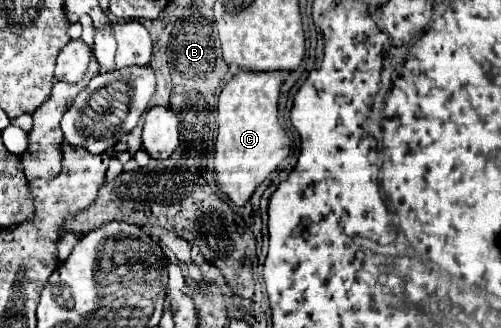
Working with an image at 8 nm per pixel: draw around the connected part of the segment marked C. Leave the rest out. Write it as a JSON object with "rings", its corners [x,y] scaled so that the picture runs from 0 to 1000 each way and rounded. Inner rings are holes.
{"rings":[[[479,213],[443,268],[435,293],[435,415],[431,415],[431,488],[427,488],[431,561],[475,628],[487,628],[499,610],[511,567],[523,561],[579,463],[579,427],[555,372],[555,293],[559,293],[563,238],[567,238],[563,213],[543,213],[543,220]]]}

